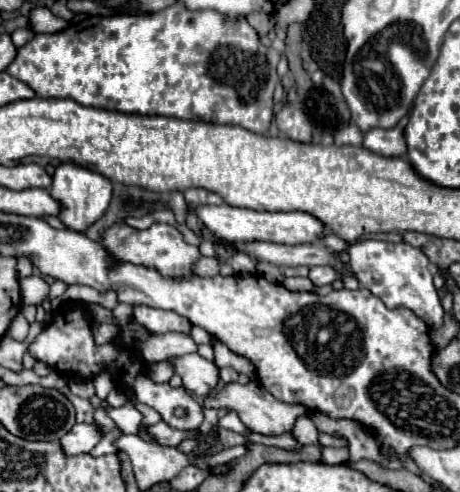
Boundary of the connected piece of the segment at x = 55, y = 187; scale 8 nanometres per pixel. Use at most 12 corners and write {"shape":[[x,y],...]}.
{"shape":[[61,163],[49,193],[65,229],[85,233],[105,215],[111,181]]}

